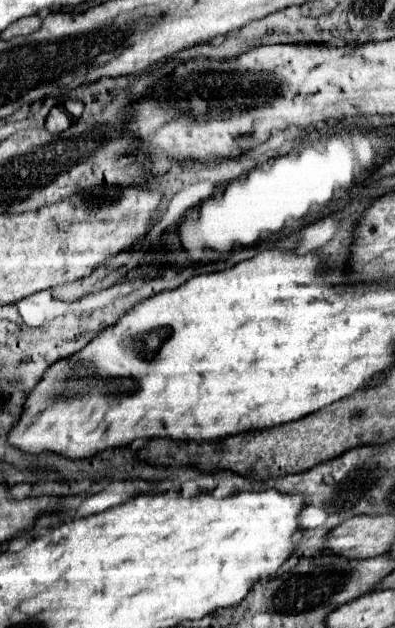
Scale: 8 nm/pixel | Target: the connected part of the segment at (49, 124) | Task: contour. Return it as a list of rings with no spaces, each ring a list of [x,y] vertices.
[[[53,107],[53,109],[49,111],[47,119],[45,119],[45,129],[47,129],[49,133],[61,133],[61,131],[69,129],[69,125],[71,125],[69,115],[67,115],[63,109],[59,109],[59,107]]]

